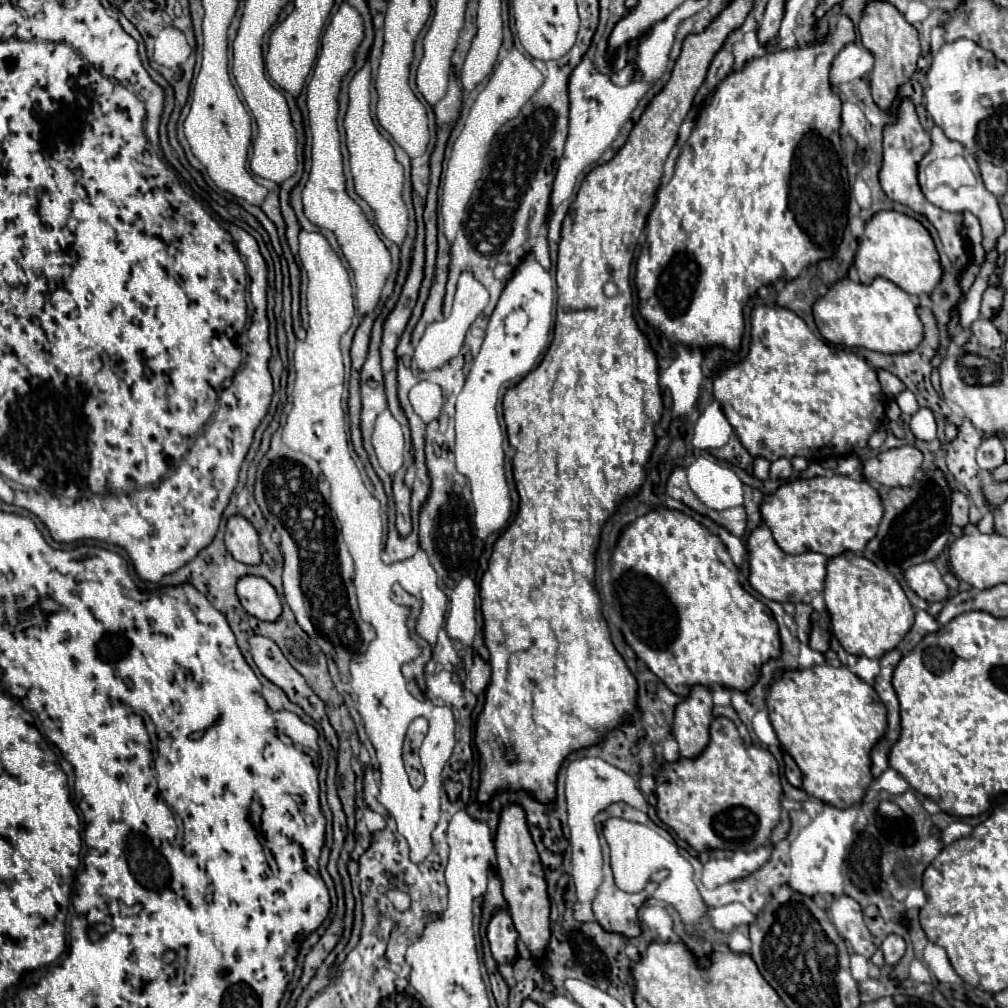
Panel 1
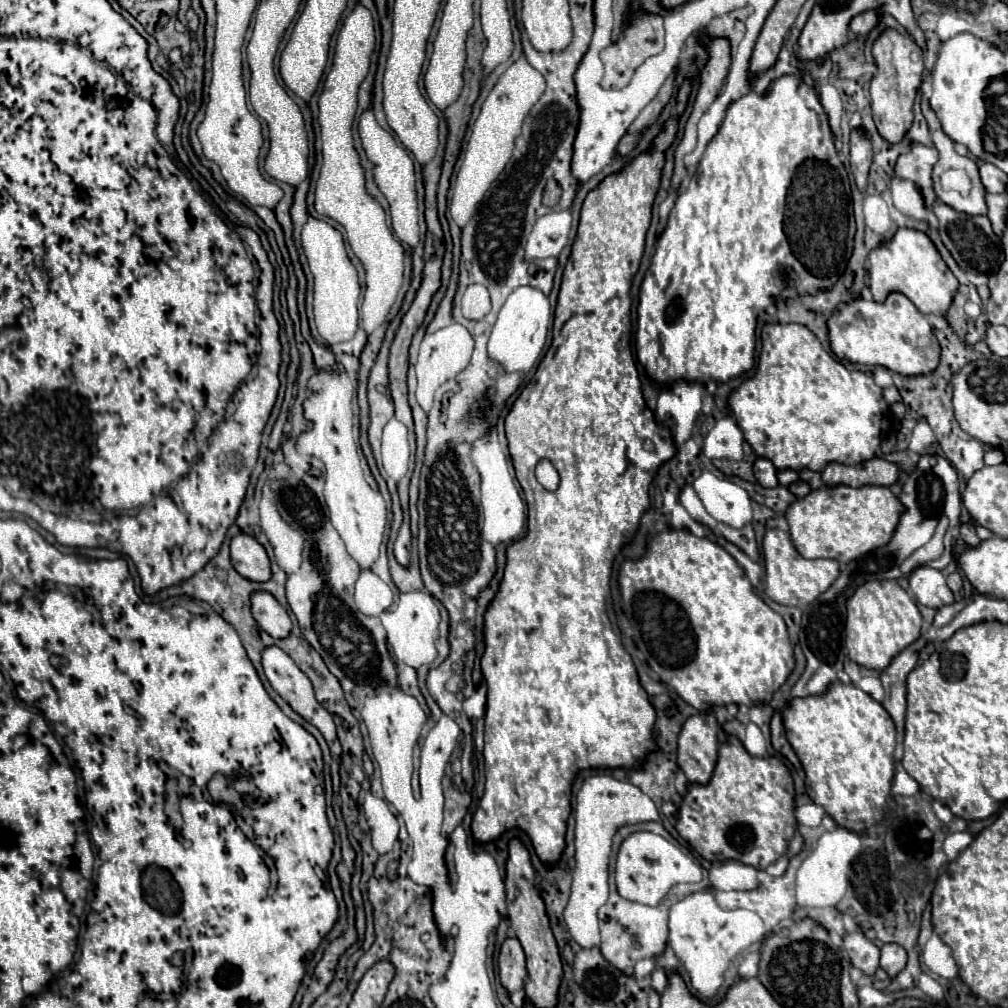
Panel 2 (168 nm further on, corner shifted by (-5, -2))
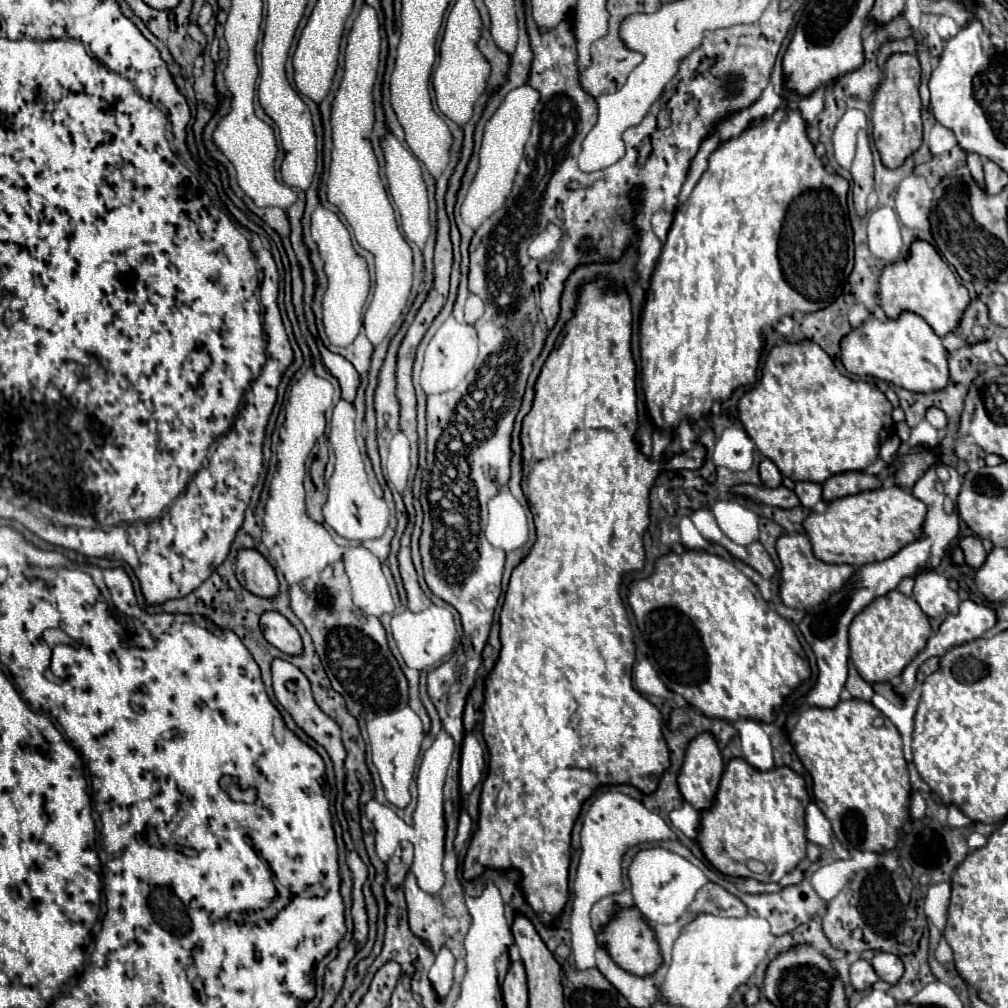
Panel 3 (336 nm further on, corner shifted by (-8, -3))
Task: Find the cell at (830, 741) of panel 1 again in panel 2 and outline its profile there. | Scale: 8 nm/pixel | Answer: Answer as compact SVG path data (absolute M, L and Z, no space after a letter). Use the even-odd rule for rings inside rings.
M835 682L823 696L795 698L783 712L783 724L787 730L787 740L793 746L801 766L807 774L805 784L809 786L815 804L823 806L825 812L835 820L839 828L849 828L849 832L865 832L867 828L883 822L887 800L891 796L891 780L895 774L895 724L887 710L873 700L863 690L853 684Z

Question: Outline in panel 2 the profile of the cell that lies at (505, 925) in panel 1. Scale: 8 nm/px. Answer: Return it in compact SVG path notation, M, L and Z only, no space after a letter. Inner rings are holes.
M507 938L499 954L499 980L507 994L513 994L523 988L525 980L525 954L517 938Z

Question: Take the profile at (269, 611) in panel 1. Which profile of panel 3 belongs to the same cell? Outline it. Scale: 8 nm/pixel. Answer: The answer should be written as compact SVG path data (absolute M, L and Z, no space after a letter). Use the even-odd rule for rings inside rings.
M264 611L260 617L260 627L268 643L288 655L302 653L302 639L296 627L278 611Z

